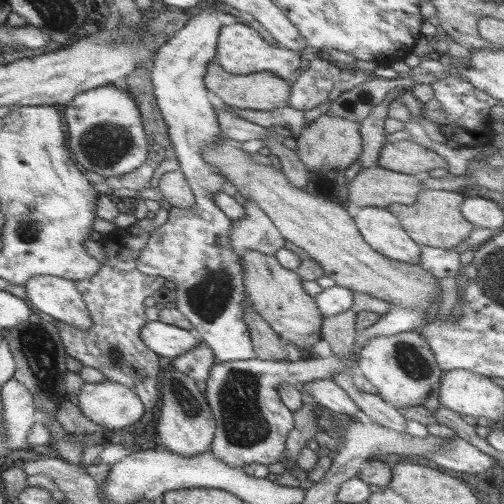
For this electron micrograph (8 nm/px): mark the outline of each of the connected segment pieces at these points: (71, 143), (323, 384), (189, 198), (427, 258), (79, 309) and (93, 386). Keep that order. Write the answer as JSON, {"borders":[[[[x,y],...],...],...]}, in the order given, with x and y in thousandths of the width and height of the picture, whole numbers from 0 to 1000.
{"borders":[[[[206,169],[153,187],[127,216],[133,246],[131,290],[165,339],[206,351],[250,347],[276,333],[302,294],[284,254],[282,228],[268,194],[232,169]]],[[[663,752],[625,754],[595,768],[611,776],[629,802],[651,810],[659,819],[688,821],[704,831],[706,821],[714,817],[710,804],[667,762]]],[[[359,339],[329,341],[313,357],[317,381],[341,411],[369,415],[389,405],[385,383]]],[[[837,486],[831,524],[865,554],[903,550],[915,534],[913,500]]],[[[71,548],[48,565],[48,595],[107,635],[161,655],[183,647],[177,615],[149,560],[111,548]]],[[[167,756],[153,784],[163,825],[222,855],[272,839],[288,823],[274,784],[244,762]]]]}

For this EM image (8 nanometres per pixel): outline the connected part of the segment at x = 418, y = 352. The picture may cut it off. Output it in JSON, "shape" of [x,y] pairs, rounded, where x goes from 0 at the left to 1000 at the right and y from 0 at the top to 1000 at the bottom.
{"shape":[[[817,657],[730,675],[712,694],[706,734],[742,764],[742,780],[784,812],[839,804],[849,794],[857,766],[875,756],[879,740],[853,694],[851,679]]]}

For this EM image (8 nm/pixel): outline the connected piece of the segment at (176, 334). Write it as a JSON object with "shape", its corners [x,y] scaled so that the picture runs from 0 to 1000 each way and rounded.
{"shape":[[[294,637],[278,653],[278,671],[327,718],[389,690],[399,673],[379,657],[313,637]]]}

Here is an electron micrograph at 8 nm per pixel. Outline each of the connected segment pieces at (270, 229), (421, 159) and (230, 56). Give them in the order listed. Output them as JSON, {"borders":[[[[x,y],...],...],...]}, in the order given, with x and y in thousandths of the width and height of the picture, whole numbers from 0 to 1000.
{"borders":[[[[500,397],[478,399],[488,427],[476,438],[460,438],[454,472],[458,490],[472,504],[488,496],[506,496],[522,506],[546,508],[548,498],[567,484],[565,472]]],[[[813,276],[766,282],[754,300],[748,329],[821,349],[847,347],[855,337],[889,333],[877,310]]],[[[452,40],[437,58],[431,83],[429,117],[448,143],[462,149],[494,149],[496,145],[540,145],[556,155],[571,155],[595,135],[595,107],[556,95],[522,73],[518,62],[504,60],[472,40]]]]}

